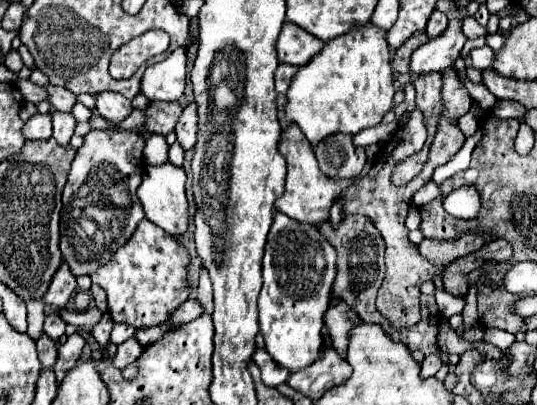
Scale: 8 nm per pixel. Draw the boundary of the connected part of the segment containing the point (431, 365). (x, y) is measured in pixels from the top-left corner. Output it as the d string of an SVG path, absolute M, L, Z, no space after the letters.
M437 352L437 354L427 356L427 358L421 362L421 378L431 378L431 376L435 376L439 368L441 368L439 352Z

